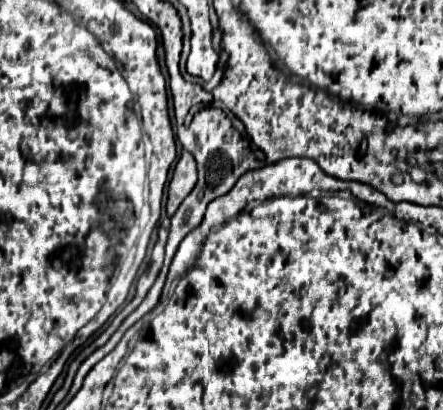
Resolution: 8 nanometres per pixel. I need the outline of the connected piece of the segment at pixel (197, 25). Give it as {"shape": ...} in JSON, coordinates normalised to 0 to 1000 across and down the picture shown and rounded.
{"shape":[[[472,39],[431,44],[431,176],[449,190],[476,190],[490,151],[490,127],[476,112],[476,54]]]}

